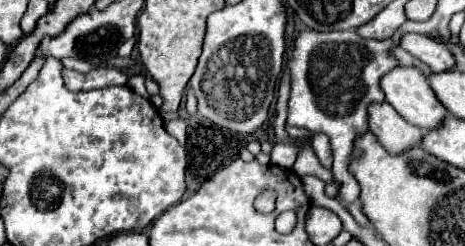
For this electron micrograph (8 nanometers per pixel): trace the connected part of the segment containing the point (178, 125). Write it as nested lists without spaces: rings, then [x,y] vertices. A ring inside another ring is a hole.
[[[175,118],[171,122],[165,122],[165,130],[171,136],[175,136],[182,146],[187,144],[187,124],[183,118]]]

